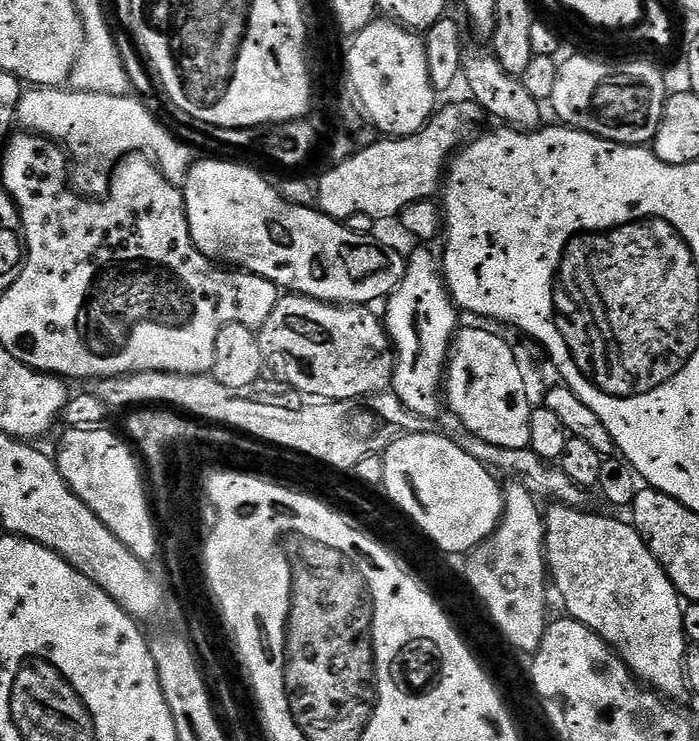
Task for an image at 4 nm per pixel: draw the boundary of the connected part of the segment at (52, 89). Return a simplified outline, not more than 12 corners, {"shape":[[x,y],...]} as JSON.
{"shape":[[36,86],[21,129],[55,140],[107,193],[129,152],[151,154],[168,181],[194,163],[132,94]]}

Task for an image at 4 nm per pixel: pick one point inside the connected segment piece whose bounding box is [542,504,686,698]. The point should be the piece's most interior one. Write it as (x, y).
(610, 581)

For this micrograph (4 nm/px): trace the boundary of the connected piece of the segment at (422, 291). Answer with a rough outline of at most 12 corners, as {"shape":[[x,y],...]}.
{"shape":[[420,246],[382,323],[391,391],[436,418],[458,309]]}

